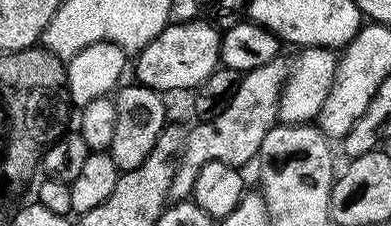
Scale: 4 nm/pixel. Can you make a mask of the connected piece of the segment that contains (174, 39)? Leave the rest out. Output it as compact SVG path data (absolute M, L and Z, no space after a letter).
M203 20L170 22L138 55L137 81L159 92L193 91L219 69L222 34Z

